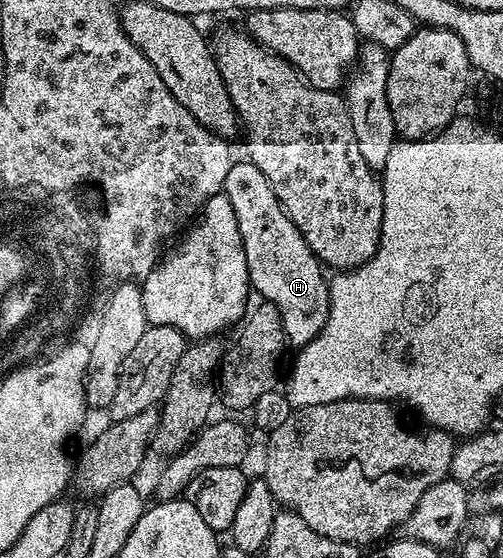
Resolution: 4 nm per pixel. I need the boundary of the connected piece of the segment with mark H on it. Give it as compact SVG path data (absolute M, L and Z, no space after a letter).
M250 160L232 161L229 176L225 176L222 193L229 196L229 204L233 204L233 212L237 216L237 228L241 228L241 240L245 248L245 260L249 268L249 280L252 291L264 302L272 302L281 312L283 330L287 334L287 341L295 348L312 342L325 328L329 316L329 278L323 275L324 267L315 253L305 244L301 232L289 220L281 200L277 200L277 192L273 192L273 184Z

